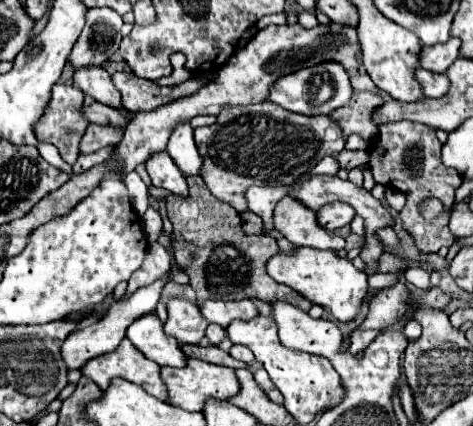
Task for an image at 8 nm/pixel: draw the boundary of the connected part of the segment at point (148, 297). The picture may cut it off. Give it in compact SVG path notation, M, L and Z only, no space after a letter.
M169 270L163 278L159 278L157 282L145 286L145 288L139 288L135 294L131 294L127 300L123 302L113 302L109 306L109 310L105 312L103 318L99 318L95 324L83 328L83 330L77 330L73 332L61 346L61 354L65 358L65 364L69 366L69 370L73 368L83 368L91 358L97 358L101 354L107 354L111 352L113 348L119 346L119 342L125 338L125 332L127 332L127 326L133 324L137 318L145 316L145 314L151 314L159 302L159 296L161 296L161 290L163 286L173 278L173 270Z

